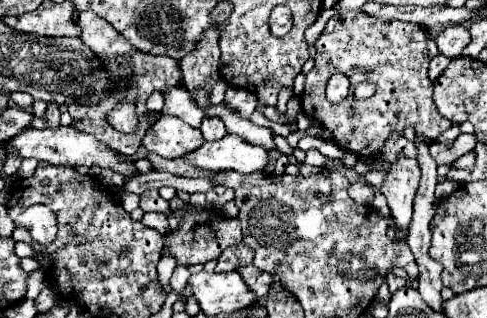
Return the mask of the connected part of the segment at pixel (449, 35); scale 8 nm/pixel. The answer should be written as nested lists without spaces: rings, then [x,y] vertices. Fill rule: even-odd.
[[[449,26],[435,38],[437,48],[447,58],[459,58],[463,54],[463,48],[471,42],[471,34],[465,26]]]

